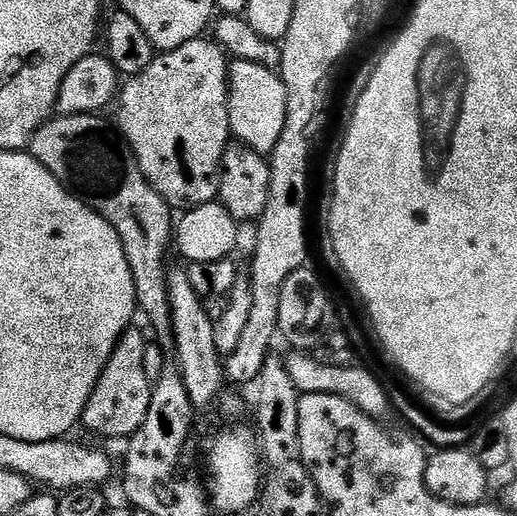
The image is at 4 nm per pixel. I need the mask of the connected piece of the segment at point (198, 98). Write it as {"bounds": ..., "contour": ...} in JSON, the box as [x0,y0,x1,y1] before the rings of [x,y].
{"bounds":[117,37,232,213],"contour":[[[199,37],[180,45],[180,49],[155,54],[152,65],[148,65],[144,73],[127,78],[117,96],[120,134],[134,154],[144,177],[171,209],[178,210],[179,207],[179,212],[185,213],[219,198],[222,158],[232,142],[228,117],[229,78],[226,52],[209,38]]]}

